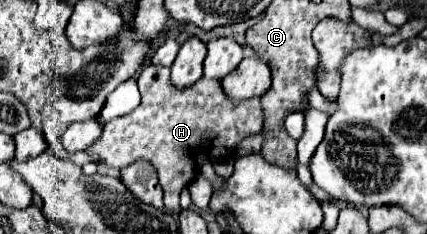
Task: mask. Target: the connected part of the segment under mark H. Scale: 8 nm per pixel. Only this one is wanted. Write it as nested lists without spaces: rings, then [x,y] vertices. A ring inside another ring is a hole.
[[[148,65],[148,67],[142,69],[142,73],[138,77],[138,89],[142,93],[142,103],[132,113],[110,119],[104,125],[102,139],[98,139],[98,143],[94,143],[94,147],[88,147],[86,153],[94,155],[94,157],[100,157],[102,163],[106,163],[114,169],[124,169],[124,167],[128,167],[130,163],[134,163],[138,159],[150,161],[156,167],[160,185],[164,189],[164,207],[166,207],[166,211],[180,211],[180,193],[182,193],[182,189],[188,187],[200,175],[200,157],[206,153],[204,151],[206,149],[204,141],[212,143],[212,151],[238,149],[242,139],[262,131],[260,99],[258,97],[248,99],[250,105],[236,103],[236,101],[232,101],[224,95],[220,83],[214,81],[214,79],[202,77],[186,89],[176,89],[170,83],[170,69],[158,67],[158,65]]]

